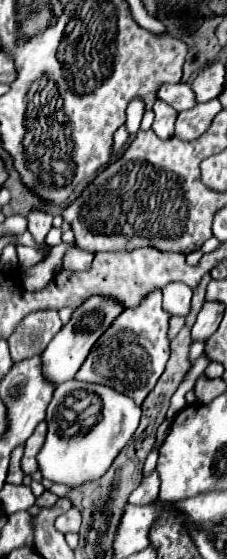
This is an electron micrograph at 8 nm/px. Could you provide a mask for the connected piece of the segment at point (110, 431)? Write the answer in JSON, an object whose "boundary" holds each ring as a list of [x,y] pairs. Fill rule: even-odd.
{"boundary":[[[78,379],[56,385],[46,415],[46,443],[38,453],[38,467],[44,479],[74,487],[82,485],[84,481],[98,479],[108,471],[116,455],[134,435],[140,415],[140,407],[136,407],[130,397],[106,385],[82,383]]]}

